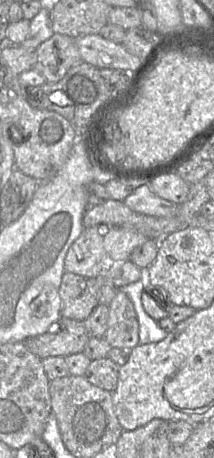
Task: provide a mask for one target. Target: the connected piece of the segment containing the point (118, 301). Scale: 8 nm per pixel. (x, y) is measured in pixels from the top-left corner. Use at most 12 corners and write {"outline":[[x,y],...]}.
{"outline":[[117,291],[109,304],[104,338],[112,348],[139,345],[130,298]]}

